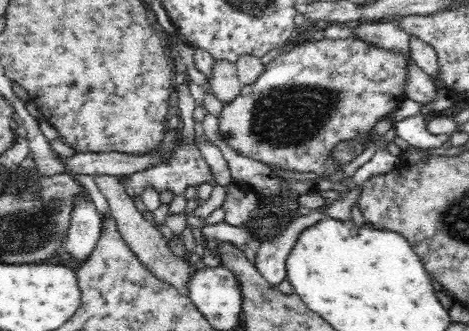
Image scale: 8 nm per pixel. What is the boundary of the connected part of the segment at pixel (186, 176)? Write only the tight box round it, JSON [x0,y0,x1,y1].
[120,82,216,198]

